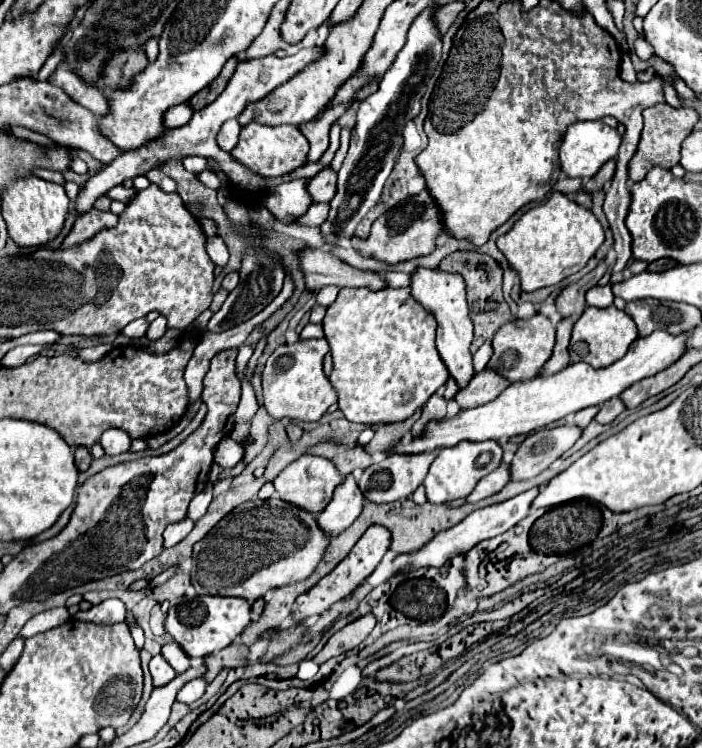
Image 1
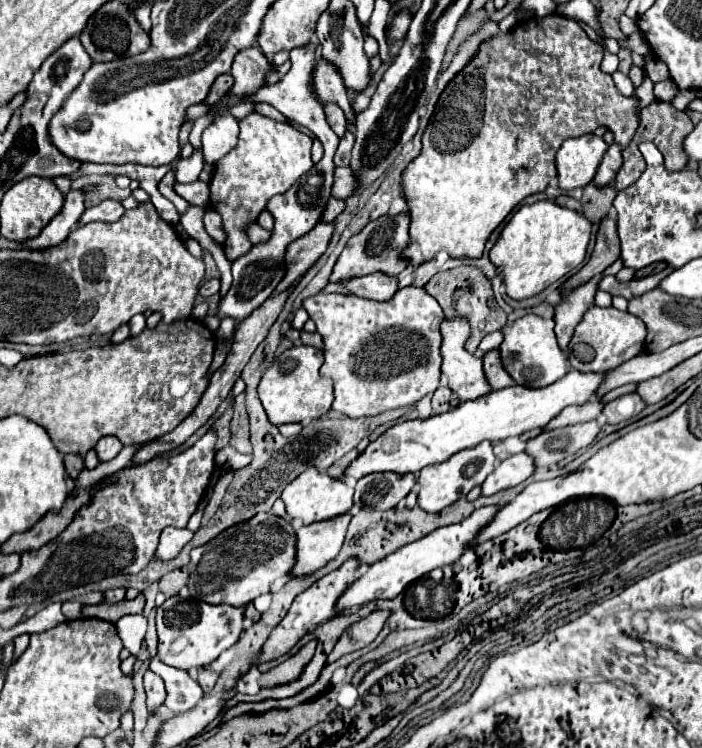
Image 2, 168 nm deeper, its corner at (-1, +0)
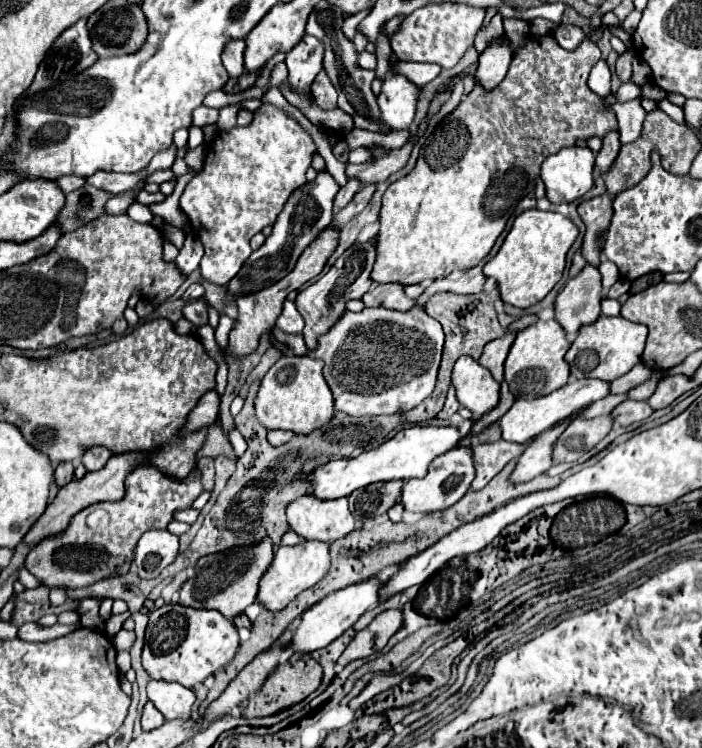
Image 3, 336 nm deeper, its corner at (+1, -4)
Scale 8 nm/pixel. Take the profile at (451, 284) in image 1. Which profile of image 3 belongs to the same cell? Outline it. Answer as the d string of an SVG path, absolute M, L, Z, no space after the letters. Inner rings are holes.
M460 357L452 371L452 385L456 387L456 399L462 407L482 417L500 399L500 385L494 381L488 369L484 369L472 357Z

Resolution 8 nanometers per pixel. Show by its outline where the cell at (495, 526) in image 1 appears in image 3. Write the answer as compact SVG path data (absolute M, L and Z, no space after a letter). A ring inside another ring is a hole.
M370 577L366 581L348 585L344 589L338 589L330 595L326 595L322 601L314 603L300 621L300 627L296 629L296 633L290 639L290 647L294 649L294 653L310 653L316 649L322 649L326 645L330 645L336 637L340 637L346 629L350 629L364 611L374 609L380 603L380 589L388 583L390 577Z

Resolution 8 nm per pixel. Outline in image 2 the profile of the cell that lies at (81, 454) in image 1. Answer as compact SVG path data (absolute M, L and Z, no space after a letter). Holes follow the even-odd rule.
M64 455L64 467L66 467L68 477L76 479L80 471L84 469L84 459L80 455Z

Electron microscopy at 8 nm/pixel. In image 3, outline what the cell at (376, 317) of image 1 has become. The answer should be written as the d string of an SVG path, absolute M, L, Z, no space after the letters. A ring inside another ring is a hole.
M414 305L414 309L402 313L392 309L362 309L360 313L344 311L344 315L318 337L316 349L310 353L316 359L324 361L324 379L334 393L334 409L352 417L366 415L394 415L408 411L420 405L436 387L438 367L442 359L444 333L442 325L424 313L422 307Z

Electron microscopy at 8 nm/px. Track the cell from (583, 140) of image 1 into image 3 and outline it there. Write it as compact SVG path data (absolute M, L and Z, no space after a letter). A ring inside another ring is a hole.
M564 147L542 163L540 179L546 185L546 197L558 203L560 197L574 201L592 187L594 153L588 147Z

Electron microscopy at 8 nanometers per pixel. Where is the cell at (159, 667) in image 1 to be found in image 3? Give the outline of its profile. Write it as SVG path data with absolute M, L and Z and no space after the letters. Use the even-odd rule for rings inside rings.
M148 701L142 709L142 729L144 731L150 731L150 729L156 729L164 723L164 715L158 713L158 709L154 707L152 701Z

